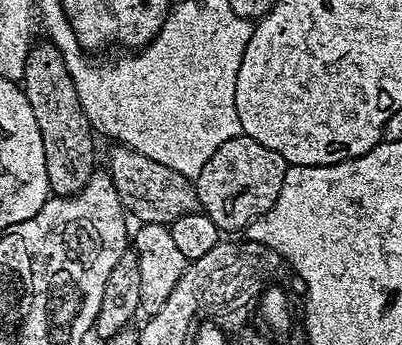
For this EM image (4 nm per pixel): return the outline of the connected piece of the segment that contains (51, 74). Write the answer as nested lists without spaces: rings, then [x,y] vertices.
[[[49,41],[35,45],[26,57],[26,67],[20,79],[20,85],[28,96],[28,104],[32,104],[32,112],[36,116],[36,124],[40,127],[40,140],[44,140],[44,168],[48,168],[48,184],[51,195],[67,198],[78,194],[88,184],[88,180],[96,173],[94,166],[94,138],[96,131],[91,126],[84,108],[80,108],[80,96],[76,96],[76,84],[66,67],[66,61],[60,51]]]

